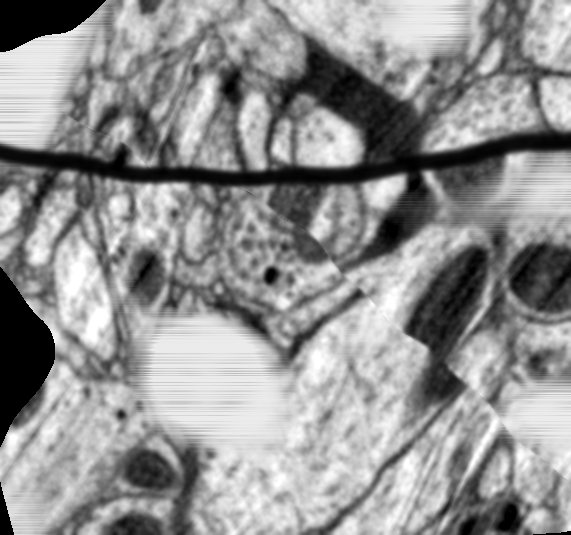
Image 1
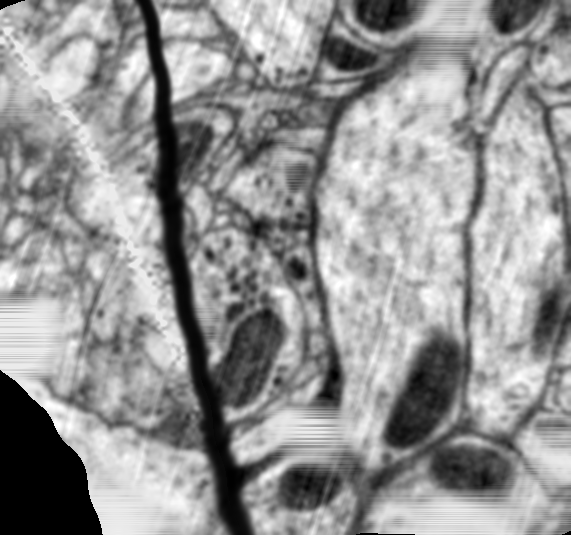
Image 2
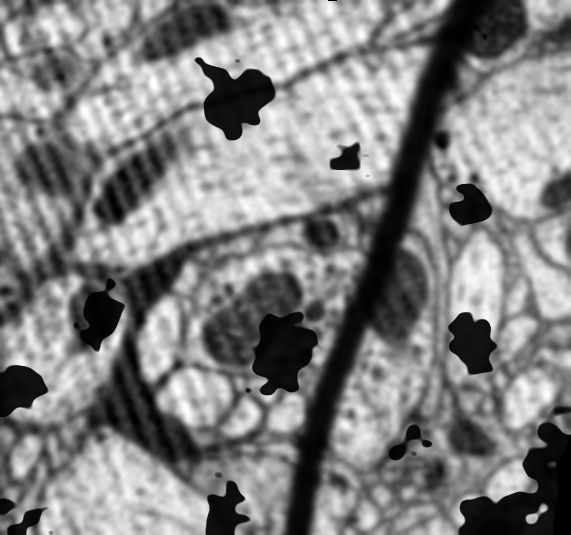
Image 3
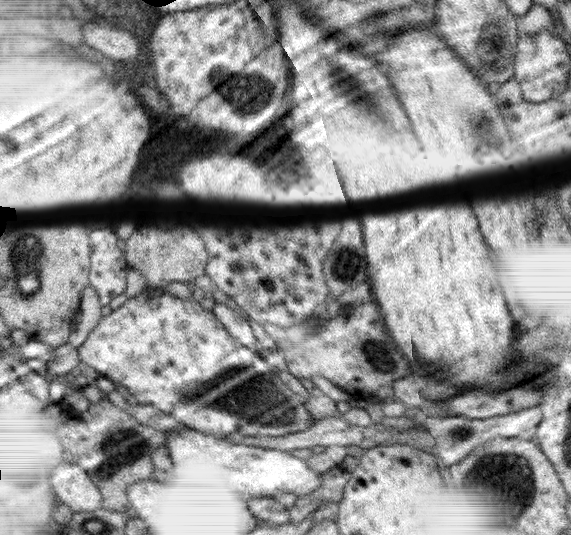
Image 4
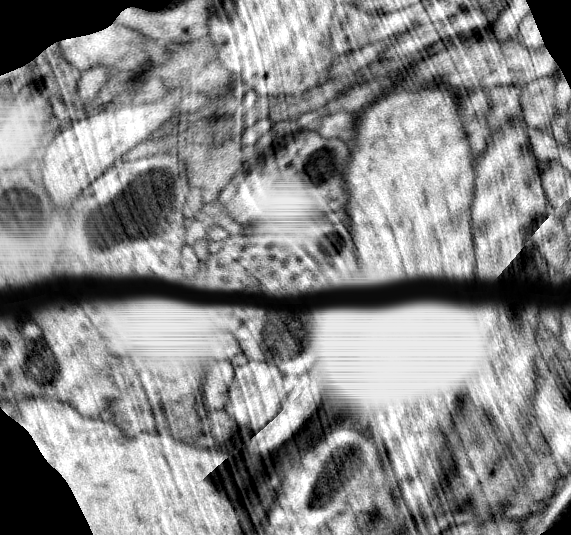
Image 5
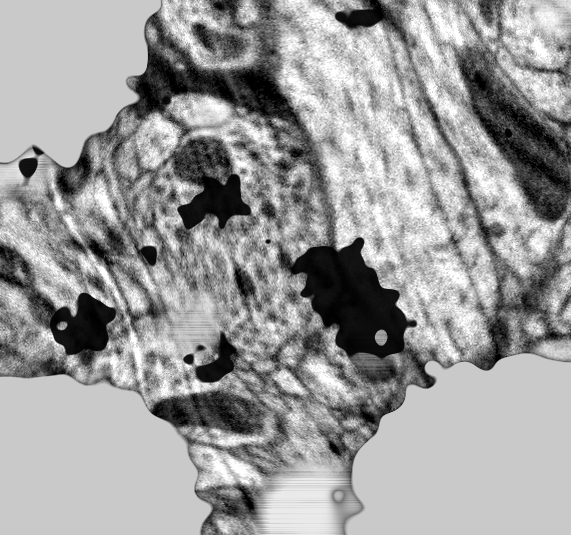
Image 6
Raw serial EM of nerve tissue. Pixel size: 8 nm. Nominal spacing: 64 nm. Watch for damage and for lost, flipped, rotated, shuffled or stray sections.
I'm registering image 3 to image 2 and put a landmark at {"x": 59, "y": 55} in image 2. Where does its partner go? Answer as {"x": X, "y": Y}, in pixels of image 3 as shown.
{"x": 551, "y": 397}

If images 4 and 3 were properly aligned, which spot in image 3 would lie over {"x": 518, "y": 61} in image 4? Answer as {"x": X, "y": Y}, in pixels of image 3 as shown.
{"x": 50, "y": 48}

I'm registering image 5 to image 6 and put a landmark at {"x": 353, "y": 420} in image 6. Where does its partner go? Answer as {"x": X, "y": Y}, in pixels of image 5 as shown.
{"x": 256, "y": 154}

